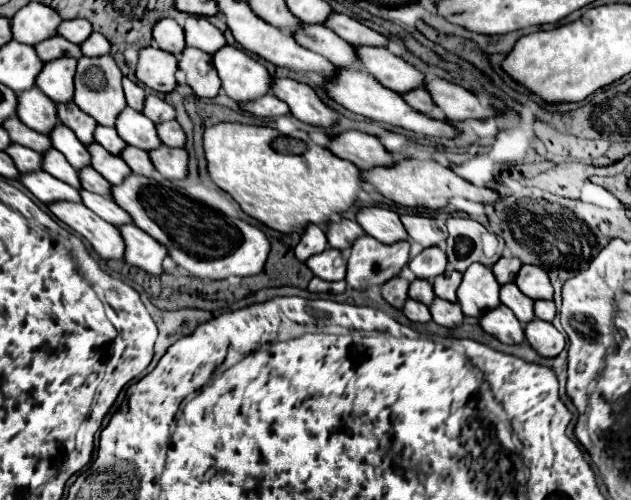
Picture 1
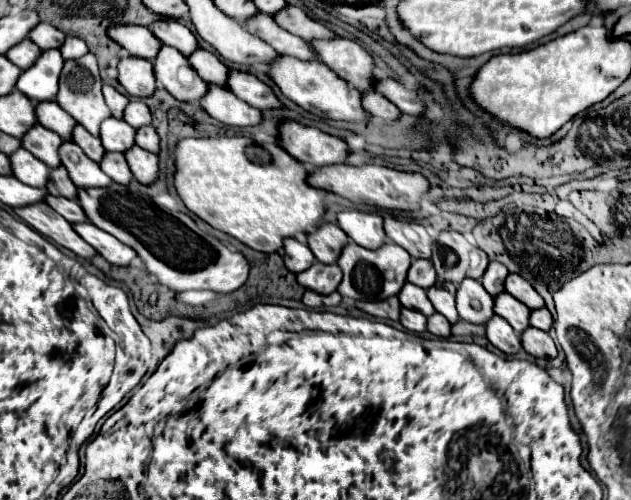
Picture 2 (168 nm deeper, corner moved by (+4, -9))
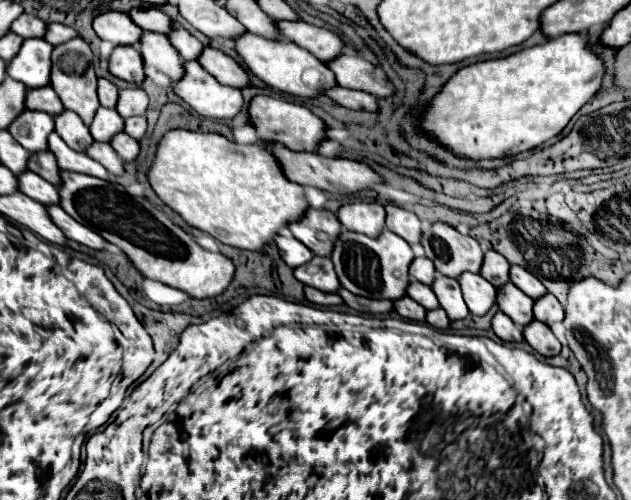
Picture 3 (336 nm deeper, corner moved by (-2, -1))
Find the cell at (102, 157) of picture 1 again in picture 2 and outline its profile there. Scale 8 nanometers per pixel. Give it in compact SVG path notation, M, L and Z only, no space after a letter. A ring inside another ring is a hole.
M64 140L58 148L58 156L62 166L66 166L70 180L74 180L76 186L80 188L104 188L110 186L110 178L98 168L96 162L88 160L88 156L84 156L84 152L72 144L70 140Z

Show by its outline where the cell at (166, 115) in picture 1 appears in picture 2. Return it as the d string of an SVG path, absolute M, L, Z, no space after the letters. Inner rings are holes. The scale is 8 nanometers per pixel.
M130 100L126 106L126 112L124 112L124 120L132 128L140 128L140 126L146 126L152 122L152 114L142 100Z

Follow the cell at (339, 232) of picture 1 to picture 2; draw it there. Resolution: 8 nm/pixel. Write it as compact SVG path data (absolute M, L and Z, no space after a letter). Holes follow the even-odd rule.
M320 224L312 234L308 234L308 248L312 248L314 256L322 264L334 264L348 242L344 230L336 224Z

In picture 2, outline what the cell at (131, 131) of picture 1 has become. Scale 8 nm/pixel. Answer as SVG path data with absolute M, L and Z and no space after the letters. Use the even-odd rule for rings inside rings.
M108 118L100 124L100 142L108 152L126 152L134 146L134 134L136 130L130 124L124 124L124 120Z

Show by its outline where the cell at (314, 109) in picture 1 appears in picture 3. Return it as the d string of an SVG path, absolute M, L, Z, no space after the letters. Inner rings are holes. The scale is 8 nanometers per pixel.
M206 48L202 52L202 58L198 58L198 62L212 74L218 76L220 84L226 86L234 86L234 88L248 88L250 86L250 78L248 72L228 54L214 50L214 48Z

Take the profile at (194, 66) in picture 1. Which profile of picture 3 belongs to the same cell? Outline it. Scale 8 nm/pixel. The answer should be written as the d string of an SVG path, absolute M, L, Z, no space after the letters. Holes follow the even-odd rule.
M144 32L142 58L144 58L146 66L154 66L156 70L170 76L170 80L174 80L174 82L182 80L182 76L186 74L182 56L178 54L178 50L170 44L170 40L164 34Z

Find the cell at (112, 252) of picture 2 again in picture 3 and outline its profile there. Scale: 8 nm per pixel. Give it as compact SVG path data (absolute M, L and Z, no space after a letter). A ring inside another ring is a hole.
M48 206L50 208L50 216L54 216L54 224L58 224L66 236L70 236L70 240L76 240L88 248L94 248L94 250L104 250L104 246L108 244L106 238L102 238L98 232L94 232L92 228L76 222L72 216L68 216L60 206L54 208L54 206Z

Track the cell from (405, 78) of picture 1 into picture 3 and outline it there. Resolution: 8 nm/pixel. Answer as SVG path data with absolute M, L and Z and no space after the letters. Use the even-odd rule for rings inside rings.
M302 20L298 22L278 22L278 28L282 26L282 36L286 40L292 40L294 44L300 44L302 48L310 50L314 56L318 56L322 62L330 62L338 58L344 50L344 40L332 30L318 28L314 24L306 24Z

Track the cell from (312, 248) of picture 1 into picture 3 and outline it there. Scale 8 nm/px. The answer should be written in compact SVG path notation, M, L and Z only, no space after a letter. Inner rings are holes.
M278 234L276 236L276 246L280 248L280 256L282 260L290 266L290 268L298 268L300 264L306 264L314 254L308 246L304 246L300 240L296 240L290 234Z

